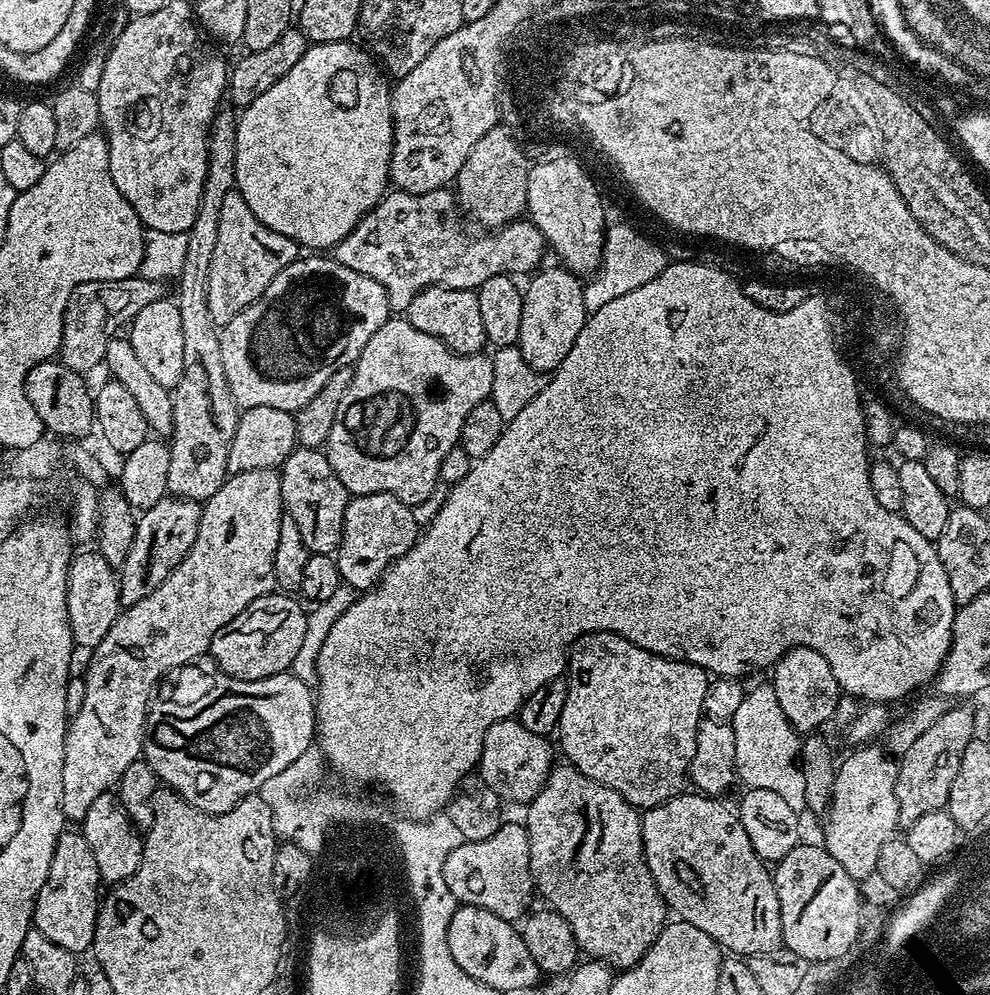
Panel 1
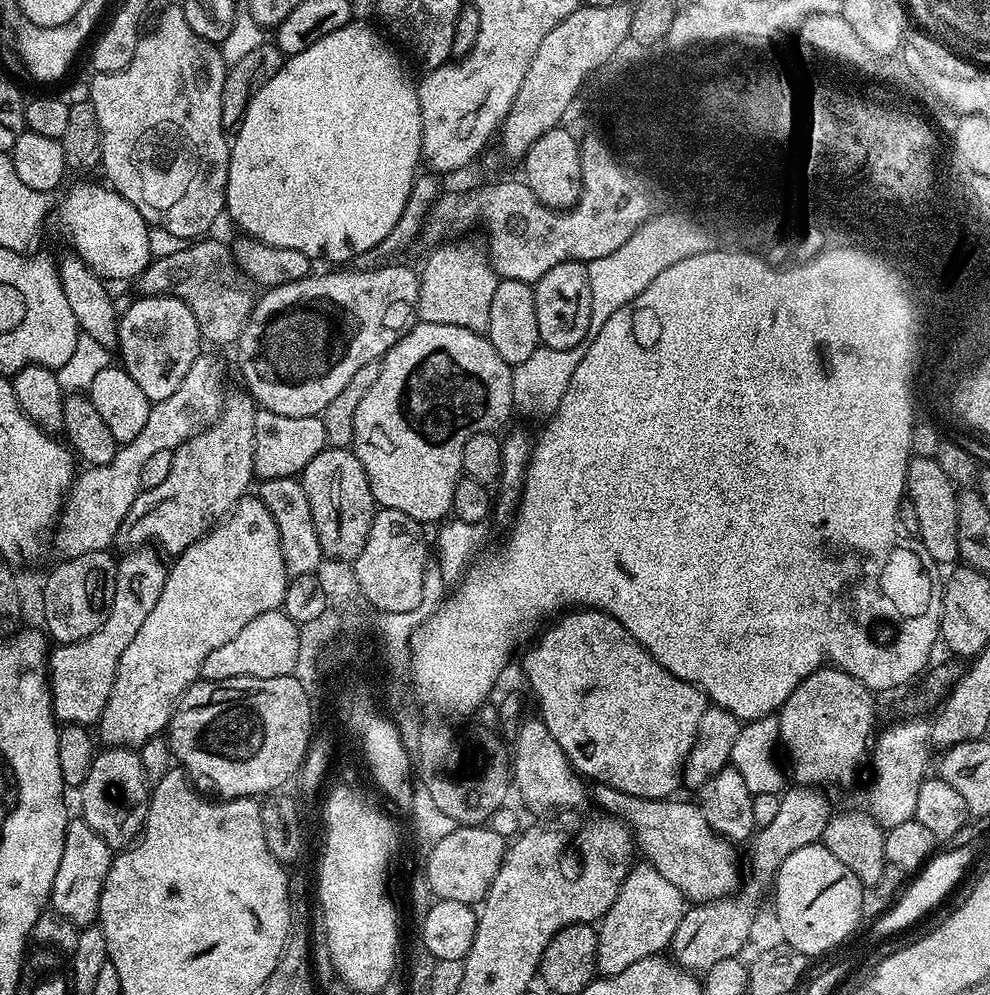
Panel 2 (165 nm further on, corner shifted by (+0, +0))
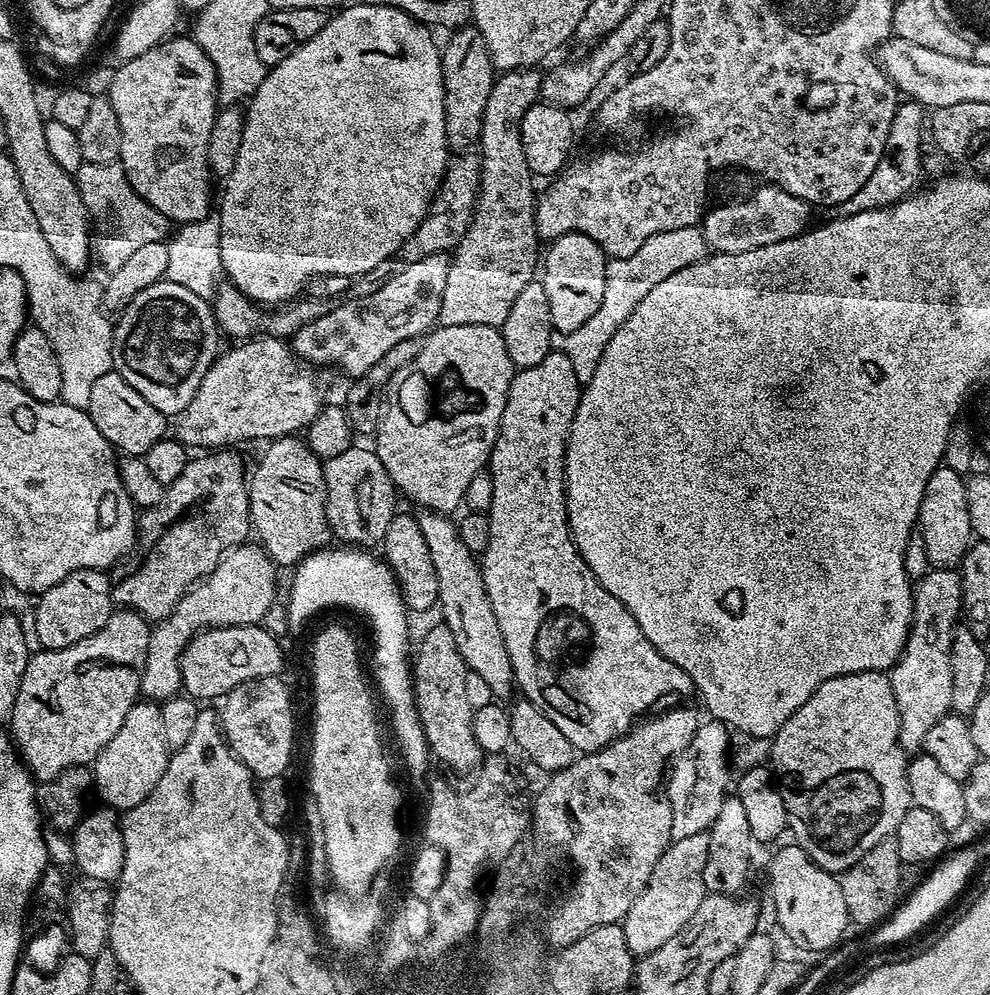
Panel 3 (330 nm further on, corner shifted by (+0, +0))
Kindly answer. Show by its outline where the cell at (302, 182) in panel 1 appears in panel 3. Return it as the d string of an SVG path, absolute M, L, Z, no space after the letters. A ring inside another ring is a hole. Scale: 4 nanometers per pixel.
M367 2L351 4L329 18L326 26L318 30L310 42L294 50L294 54L290 54L282 63L271 65L262 86L258 86L247 105L249 108L246 108L238 162L234 162L234 170L223 181L224 193L218 196L223 275L232 279L230 284L233 289L261 306L284 306L295 301L318 276L364 276L374 271L383 260L391 256L393 259L406 238L418 230L422 218L428 213L432 197L436 195L450 159L444 113L441 45L436 45L435 38L428 33L431 31L425 25L413 20L402 10L390 6L370 6Z

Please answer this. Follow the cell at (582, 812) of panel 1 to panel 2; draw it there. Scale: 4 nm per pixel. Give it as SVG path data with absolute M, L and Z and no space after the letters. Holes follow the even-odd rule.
M532 714L520 721L510 772L514 777L515 789L524 797L525 805L532 807L533 804L536 808L576 808L586 800L585 781L566 758L562 746L554 742L554 734L546 730L539 715Z

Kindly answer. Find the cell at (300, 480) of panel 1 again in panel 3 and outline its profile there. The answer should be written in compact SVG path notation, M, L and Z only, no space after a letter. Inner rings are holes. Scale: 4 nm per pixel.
M371 447L348 448L338 458L323 461L326 478L326 518L333 537L345 540L345 545L359 546L372 550L383 541L386 526L397 515L398 493L392 486L392 479L386 474L382 462Z

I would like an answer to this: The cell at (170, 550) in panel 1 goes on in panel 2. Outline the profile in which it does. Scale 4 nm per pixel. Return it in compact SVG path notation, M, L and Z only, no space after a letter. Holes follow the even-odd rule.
M155 547L137 548L119 557L116 565L114 602L106 622L98 626L90 638L62 644L51 649L48 657L48 683L52 686L52 713L64 724L92 726L97 723L110 698L118 662L122 650L130 646L130 638L138 634L142 622L154 610L158 594L168 577L168 568L163 564L161 553Z

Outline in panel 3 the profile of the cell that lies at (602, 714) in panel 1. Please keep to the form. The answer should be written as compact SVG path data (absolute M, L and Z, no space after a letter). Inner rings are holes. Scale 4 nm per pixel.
M555 350L548 352L546 358L538 362L538 366L519 369L513 375L506 406L502 410L500 429L492 447L492 456L487 462L494 482L494 498L486 514L490 522L490 546L486 546L482 553L482 571L486 594L490 598L490 606L494 606L494 618L498 618L498 630L502 630L502 642L506 642L506 654L510 654L510 666L516 675L515 687L519 691L520 688L524 691L521 692L523 699L538 706L538 710L542 710L542 714L550 718L550 722L554 722L554 726L558 726L562 734L566 734L577 753L587 754L614 743L620 736L628 735L637 721L647 717L649 713L659 714L691 701L688 699L694 696L694 689L691 678L681 668L674 666L674 662L670 662L662 654L658 654L658 650L654 650L646 634L642 634L638 622L634 622L634 614L630 614L630 610L626 610L626 606L622 606L622 602L618 602L618 598L614 598L614 594L610 594L610 590L606 590L606 586L602 586L602 582L594 578L594 570L586 566L576 543L572 541L572 533L568 530L568 507L564 493L564 451L568 449L568 435L572 429L574 414L578 410L581 391L582 385L578 382L578 374L574 374L574 362L570 362L566 354Z

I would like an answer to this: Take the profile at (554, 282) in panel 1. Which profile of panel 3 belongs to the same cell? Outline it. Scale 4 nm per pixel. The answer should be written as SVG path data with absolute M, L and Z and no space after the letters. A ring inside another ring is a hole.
M581 232L562 234L547 245L542 256L542 283L546 298L550 298L550 318L557 333L578 330L578 326L583 326L594 315L594 310L602 306L607 265L608 260L598 242Z

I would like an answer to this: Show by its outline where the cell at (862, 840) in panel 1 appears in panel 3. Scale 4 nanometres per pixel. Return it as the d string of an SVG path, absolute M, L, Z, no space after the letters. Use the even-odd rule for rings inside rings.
M951 568L930 570L915 585L912 628L899 660L890 669L894 702L900 715L900 744L905 753L919 753L924 747L926 732L933 729L938 718L952 712L950 654L952 639L962 620L963 599L959 571Z

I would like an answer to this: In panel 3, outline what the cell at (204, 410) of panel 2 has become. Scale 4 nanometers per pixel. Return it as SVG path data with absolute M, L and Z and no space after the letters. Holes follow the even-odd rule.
M261 335L259 338L237 343L234 347L237 348L217 355L210 370L206 370L206 378L202 378L202 386L198 386L194 402L190 402L190 406L186 406L186 410L175 417L175 439L189 449L224 450L229 446L236 446L239 440L271 442L281 436L299 433L299 428L300 431L307 429L322 411L320 384L312 373L315 371L301 363L283 339Z

